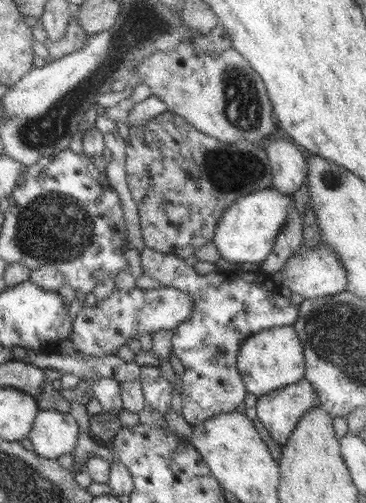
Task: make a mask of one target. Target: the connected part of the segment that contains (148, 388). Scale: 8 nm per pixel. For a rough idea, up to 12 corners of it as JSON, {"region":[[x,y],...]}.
{"region":[[140,366],[138,381],[145,404],[164,416],[173,385],[159,366]]}

